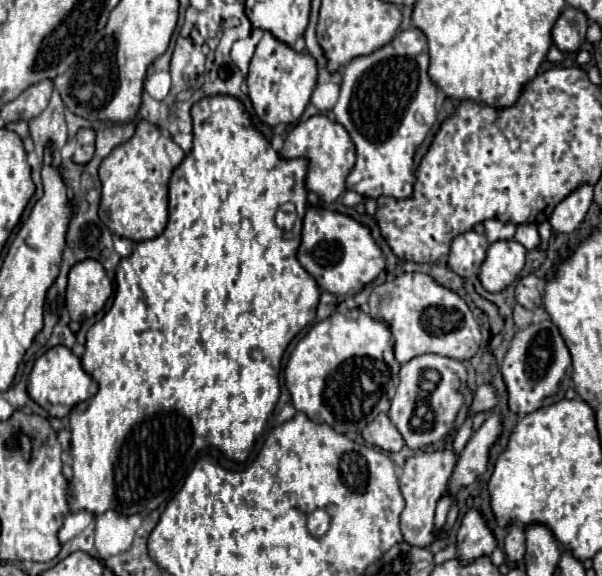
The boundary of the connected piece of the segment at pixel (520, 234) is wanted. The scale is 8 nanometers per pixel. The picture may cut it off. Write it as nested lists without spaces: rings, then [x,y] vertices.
[[[519,224],[519,226],[517,226],[517,232],[515,232],[515,240],[517,240],[519,244],[523,244],[527,250],[537,248],[539,242],[541,242],[535,224]]]

